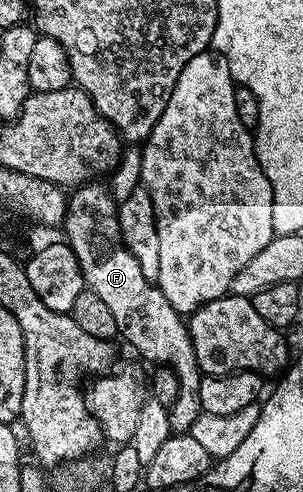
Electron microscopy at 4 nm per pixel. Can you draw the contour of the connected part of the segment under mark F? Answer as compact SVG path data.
M91 182L81 184L71 191L68 215L62 223L63 237L78 260L85 287L92 290L94 296L99 296L114 315L119 337L124 337L145 358L145 363L160 362L156 364L176 371L178 396L168 407L170 428L174 434L187 434L202 412L202 375L196 364L194 344L188 335L185 319L172 307L170 300L162 296L155 281L142 276L142 266L124 247L116 219L117 199L112 199L112 194L106 187Z

